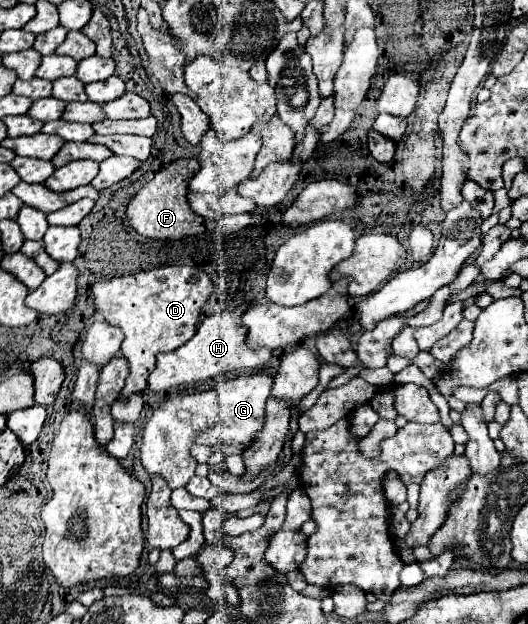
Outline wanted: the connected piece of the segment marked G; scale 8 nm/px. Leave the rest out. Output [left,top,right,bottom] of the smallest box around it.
[196,373,272,445]

